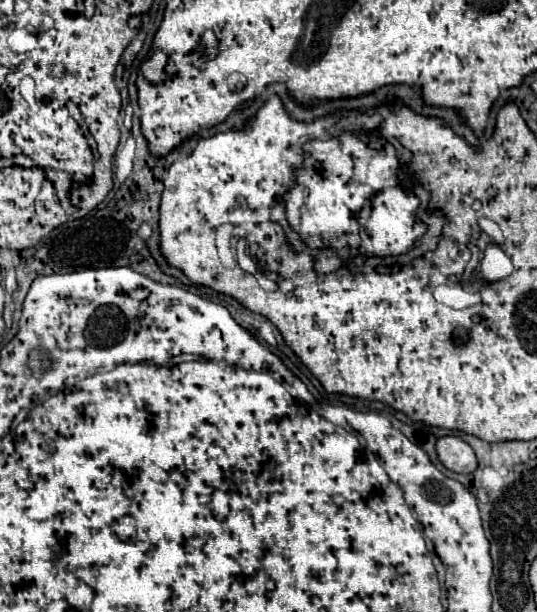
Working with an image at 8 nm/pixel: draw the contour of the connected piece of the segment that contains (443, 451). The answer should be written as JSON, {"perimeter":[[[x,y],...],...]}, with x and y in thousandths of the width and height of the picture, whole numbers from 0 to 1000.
{"perimeter":[[[831,711],[812,721],[816,750],[823,760],[845,773],[883,773],[886,770],[886,740],[883,734],[849,711]]]}

